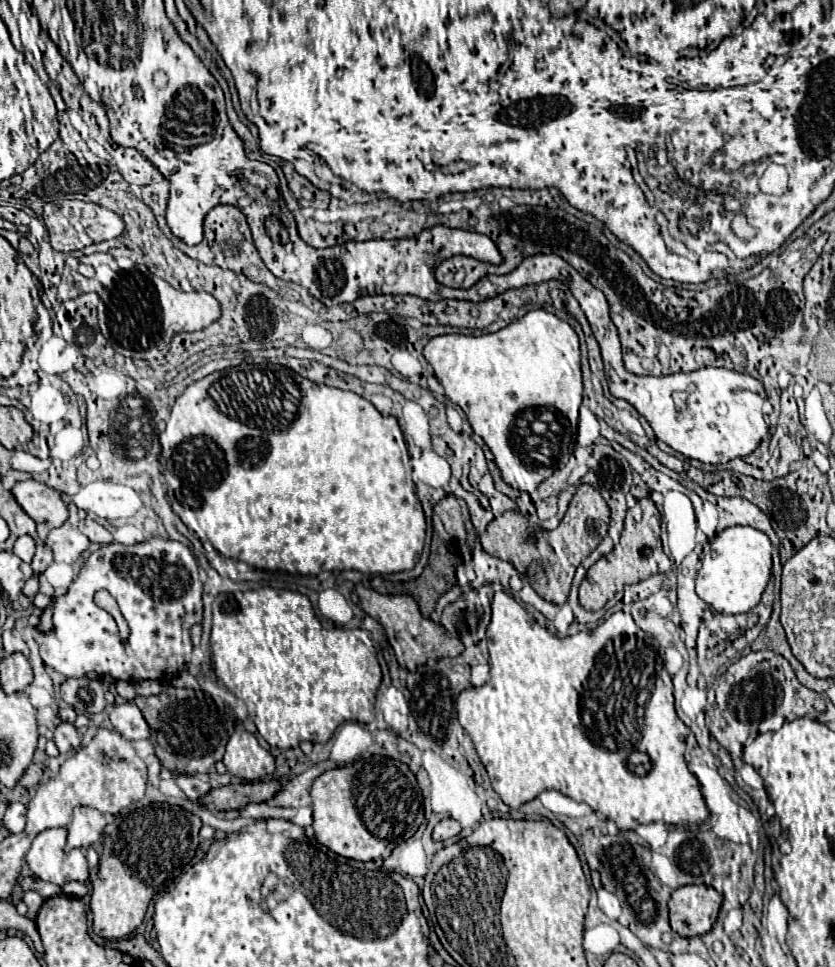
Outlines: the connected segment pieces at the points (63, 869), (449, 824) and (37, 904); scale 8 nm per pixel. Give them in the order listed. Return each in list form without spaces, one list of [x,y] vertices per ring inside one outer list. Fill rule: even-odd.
[[[67,828],[43,830],[27,852],[27,864],[31,872],[51,884],[67,884],[71,880],[85,882],[89,878],[89,866],[79,848],[65,852]]]
[[[443,818],[435,828],[433,828],[433,840],[449,840],[461,832],[461,826],[453,818]]]
[[[27,892],[25,894],[25,898],[23,898],[23,902],[27,904],[27,918],[31,918],[31,920],[35,920],[35,916],[37,916],[37,912],[39,912],[39,908],[41,908],[41,904],[43,904],[43,898],[37,894],[37,892]]]

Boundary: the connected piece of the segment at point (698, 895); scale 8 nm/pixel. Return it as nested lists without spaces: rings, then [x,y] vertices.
[[[689,884],[677,888],[669,900],[671,928],[679,936],[707,934],[717,920],[721,902],[723,896],[705,884]]]

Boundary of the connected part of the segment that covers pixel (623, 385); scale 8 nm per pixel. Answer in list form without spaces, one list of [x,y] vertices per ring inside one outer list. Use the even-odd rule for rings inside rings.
[[[555,254],[529,256],[517,266],[515,272],[505,276],[487,276],[487,280],[495,286],[497,294],[509,288],[521,288],[547,280],[563,282],[577,298],[581,310],[585,312],[591,324],[593,336],[601,346],[605,376],[613,384],[609,386],[609,392],[615,398],[627,400],[649,422],[655,436],[669,444],[673,450],[681,452],[683,456],[705,464],[723,464],[737,456],[749,456],[767,436],[769,428],[763,418],[763,402],[767,394],[763,384],[747,374],[739,374],[727,368],[699,368],[699,372],[691,374],[645,378],[627,372],[621,360],[617,328],[609,318],[609,304],[605,300],[605,294],[591,286],[587,280],[583,280],[583,276],[579,276],[579,272],[571,268],[563,258]],[[675,396],[681,396],[681,400],[677,402]]]

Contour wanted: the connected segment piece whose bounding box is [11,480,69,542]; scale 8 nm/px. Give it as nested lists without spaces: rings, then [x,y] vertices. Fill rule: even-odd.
[[[37,480],[17,482],[11,488],[11,494],[15,496],[17,504],[35,520],[41,542],[53,528],[61,526],[69,516],[67,504],[63,502],[61,494]]]

